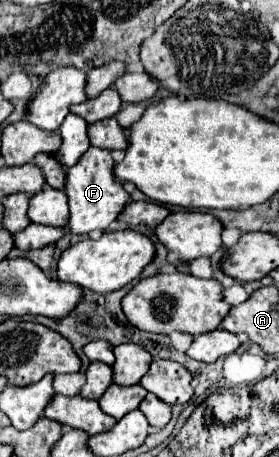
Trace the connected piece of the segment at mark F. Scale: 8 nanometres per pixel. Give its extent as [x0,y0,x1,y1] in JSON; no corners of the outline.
[65,146,131,234]

